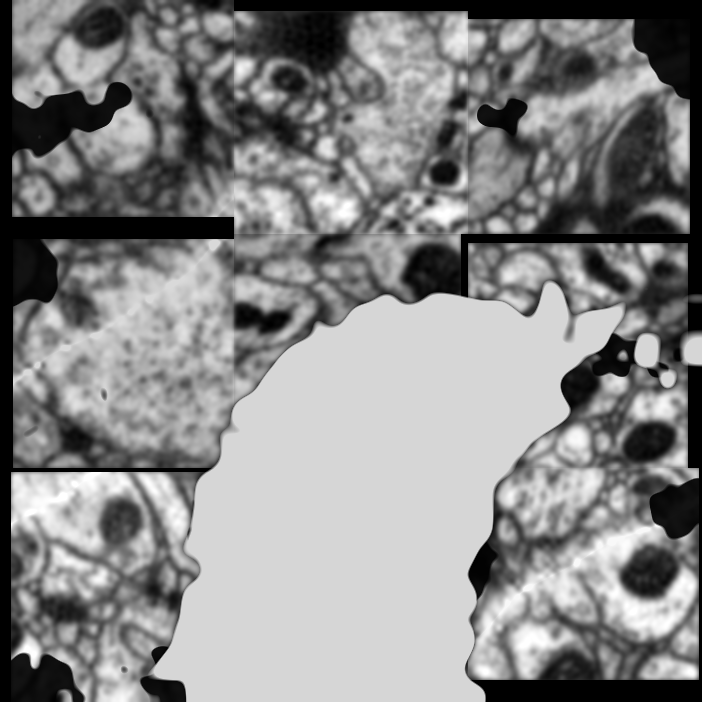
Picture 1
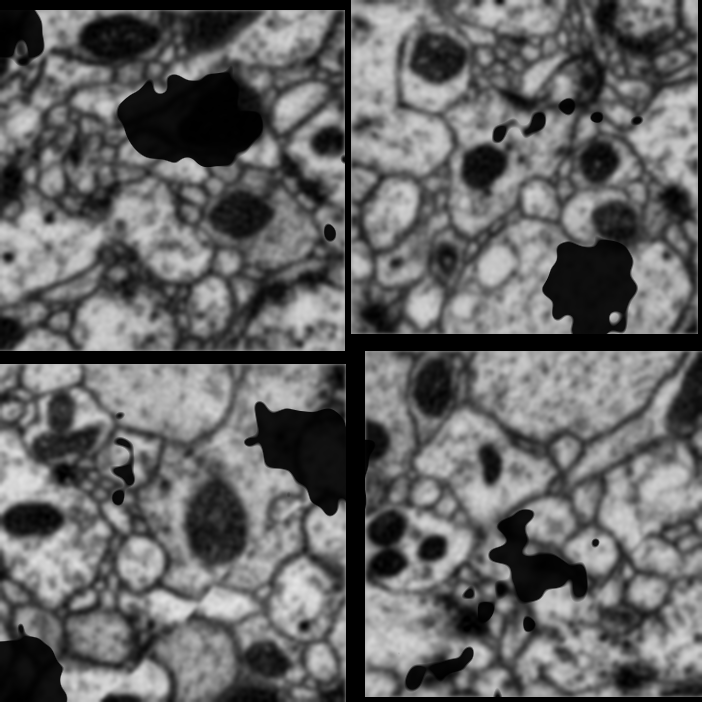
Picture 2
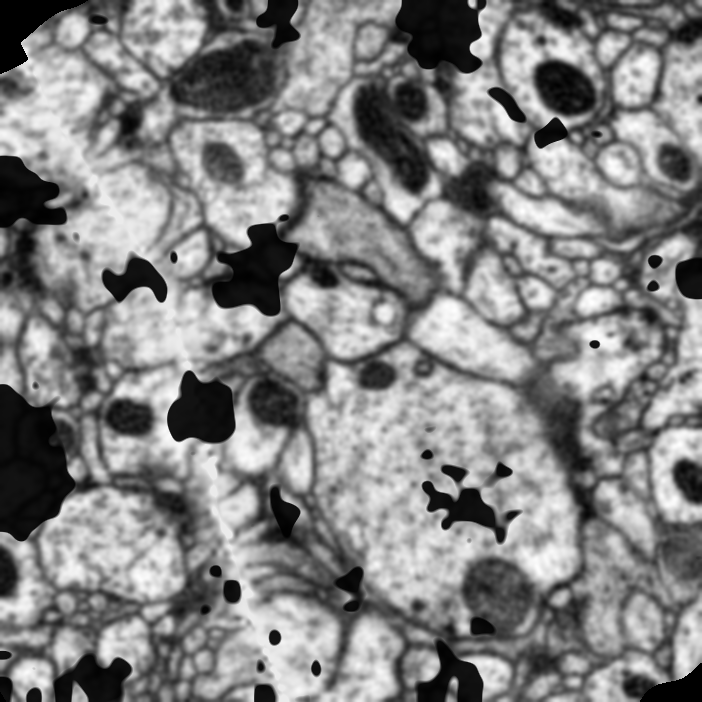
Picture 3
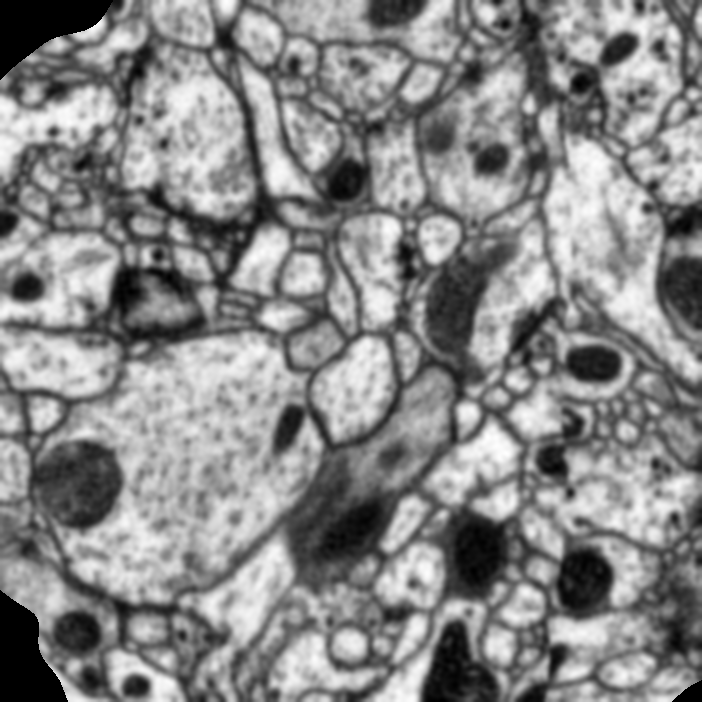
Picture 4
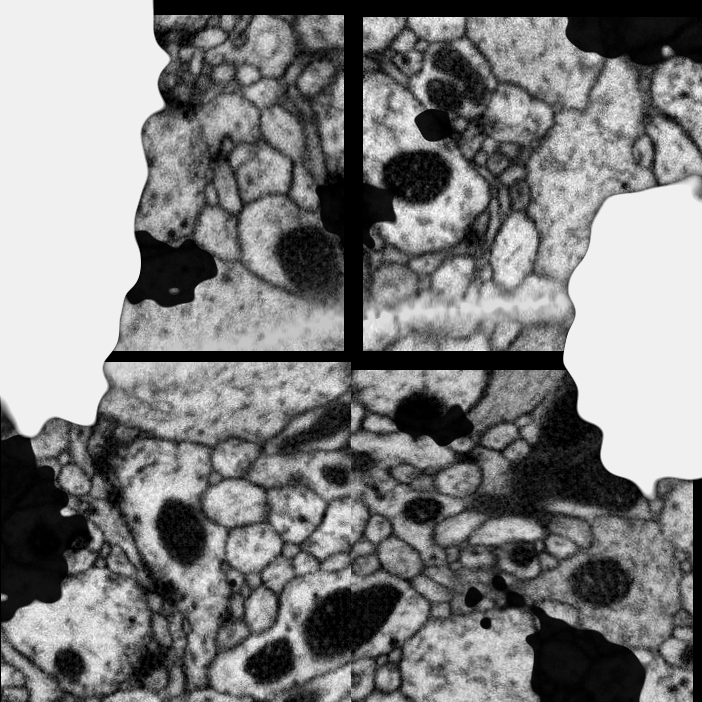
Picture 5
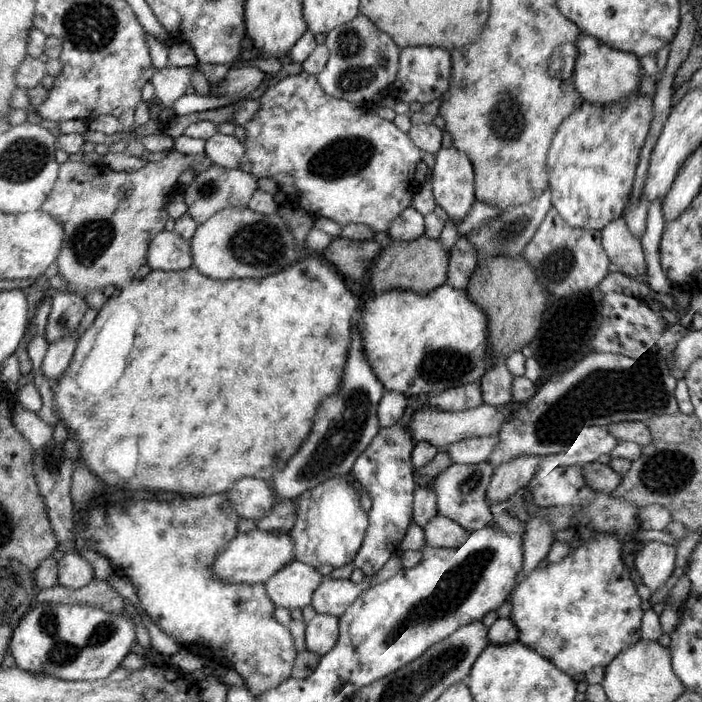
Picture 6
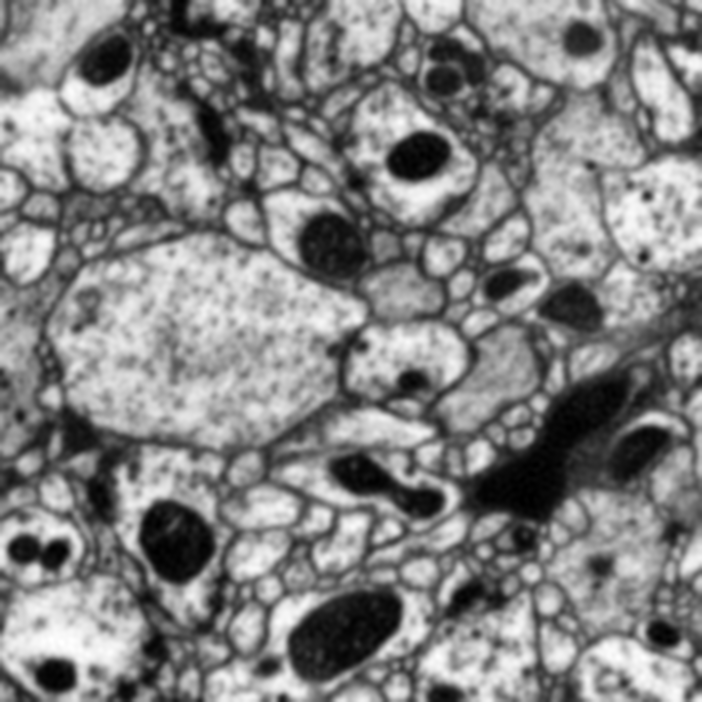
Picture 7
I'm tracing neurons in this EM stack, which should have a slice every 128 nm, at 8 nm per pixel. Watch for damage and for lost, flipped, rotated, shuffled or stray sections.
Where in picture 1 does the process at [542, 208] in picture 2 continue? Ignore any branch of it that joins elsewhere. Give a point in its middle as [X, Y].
[489, 665]

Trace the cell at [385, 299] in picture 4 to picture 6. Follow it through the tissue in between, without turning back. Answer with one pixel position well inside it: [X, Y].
[409, 225]

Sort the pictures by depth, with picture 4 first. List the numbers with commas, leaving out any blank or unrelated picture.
4, 3, 1, 7, 5, 6, 2

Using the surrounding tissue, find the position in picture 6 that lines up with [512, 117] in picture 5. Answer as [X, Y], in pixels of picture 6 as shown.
[425, 78]

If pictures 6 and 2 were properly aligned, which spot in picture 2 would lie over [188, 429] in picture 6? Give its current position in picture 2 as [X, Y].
[540, 385]

